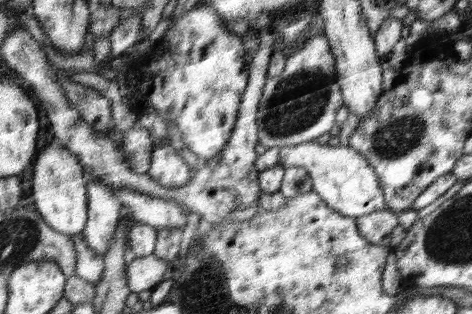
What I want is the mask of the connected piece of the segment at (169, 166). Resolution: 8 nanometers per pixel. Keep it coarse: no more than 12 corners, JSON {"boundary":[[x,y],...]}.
{"boundary":[[154,139],[147,174],[167,189],[183,187],[189,165],[165,139]]}

